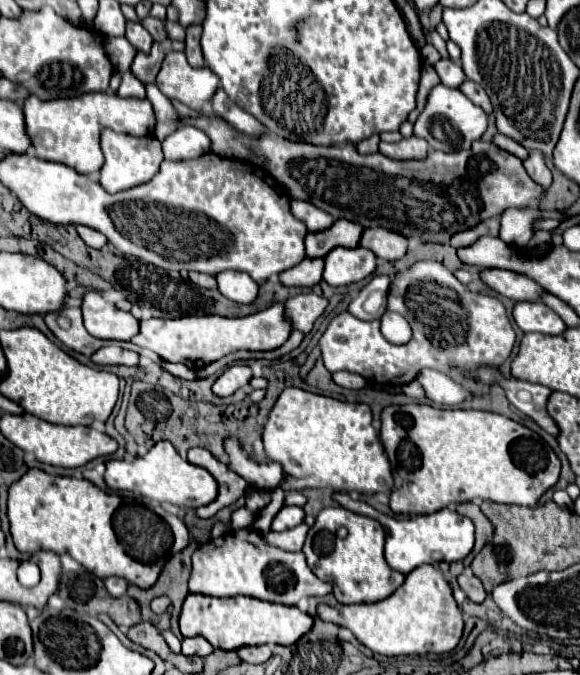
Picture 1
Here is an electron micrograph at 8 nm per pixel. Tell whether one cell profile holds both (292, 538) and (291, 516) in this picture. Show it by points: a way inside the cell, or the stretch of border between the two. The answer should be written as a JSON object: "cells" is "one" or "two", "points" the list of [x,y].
{"cells":"two","points":[[271,530],[276,532],[286,531],[287,529],[292,529],[293,527],[297,527],[297,525],[304,523]]}

